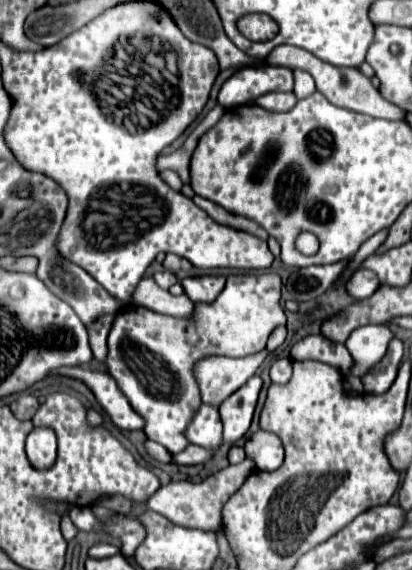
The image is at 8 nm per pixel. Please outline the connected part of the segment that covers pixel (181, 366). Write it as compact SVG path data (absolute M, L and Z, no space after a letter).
M272 272L230 274L218 298L210 304L196 302L190 318L164 316L138 306L130 306L118 312L108 334L108 374L116 380L118 388L128 398L130 406L144 418L142 430L150 440L162 444L170 454L178 454L190 444L186 438L186 428L202 404L200 388L194 378L194 364L208 356L244 358L256 354L260 348L266 348L270 332L276 326L286 324L286 314L284 308L280 306L280 288L281 279Z

